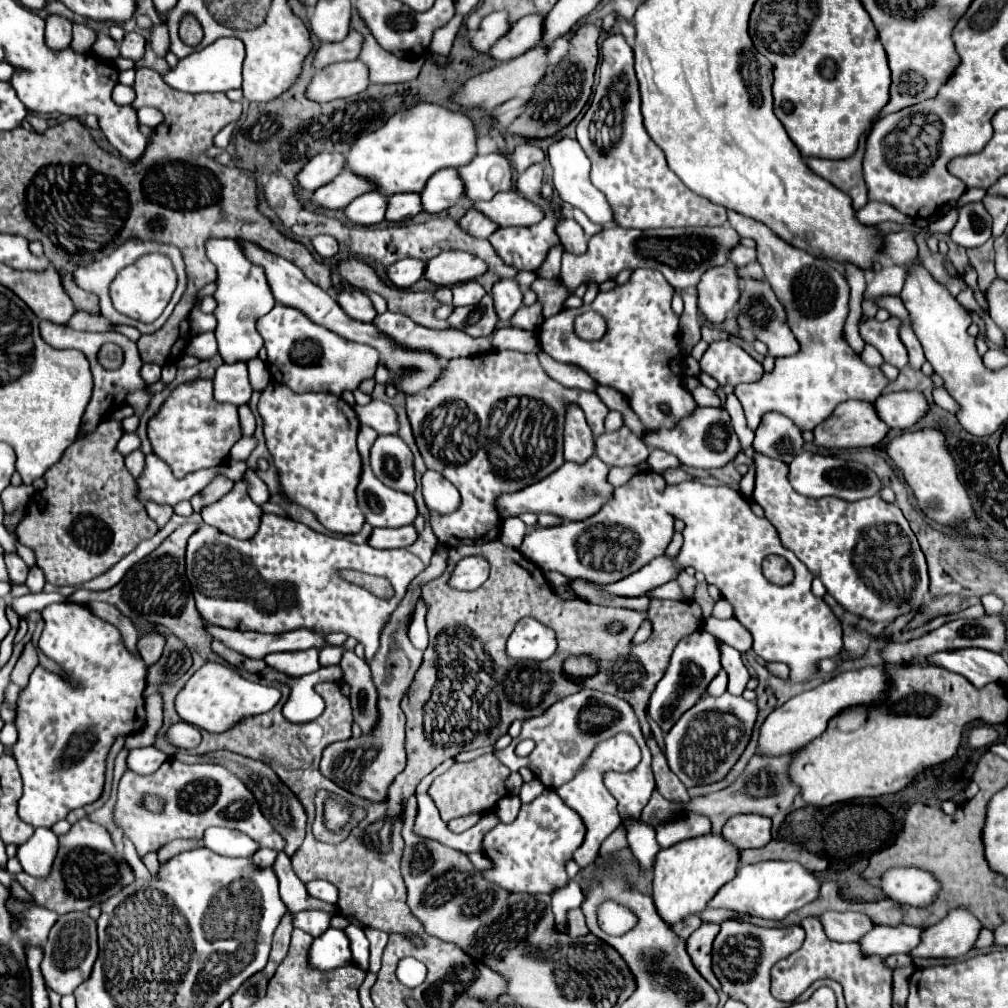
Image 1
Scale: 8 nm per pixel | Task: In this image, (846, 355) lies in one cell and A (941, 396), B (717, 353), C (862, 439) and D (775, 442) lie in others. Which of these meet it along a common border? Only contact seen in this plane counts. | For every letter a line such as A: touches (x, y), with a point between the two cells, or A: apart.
A: apart
B: touches (751, 382)
C: touches (839, 404)
D: touches (784, 416)

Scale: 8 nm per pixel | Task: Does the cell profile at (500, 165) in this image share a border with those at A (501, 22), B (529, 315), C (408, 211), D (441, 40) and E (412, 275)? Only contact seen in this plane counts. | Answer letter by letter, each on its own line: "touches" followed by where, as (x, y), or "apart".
A: apart
B: apart
C: apart
D: apart
E: apart

